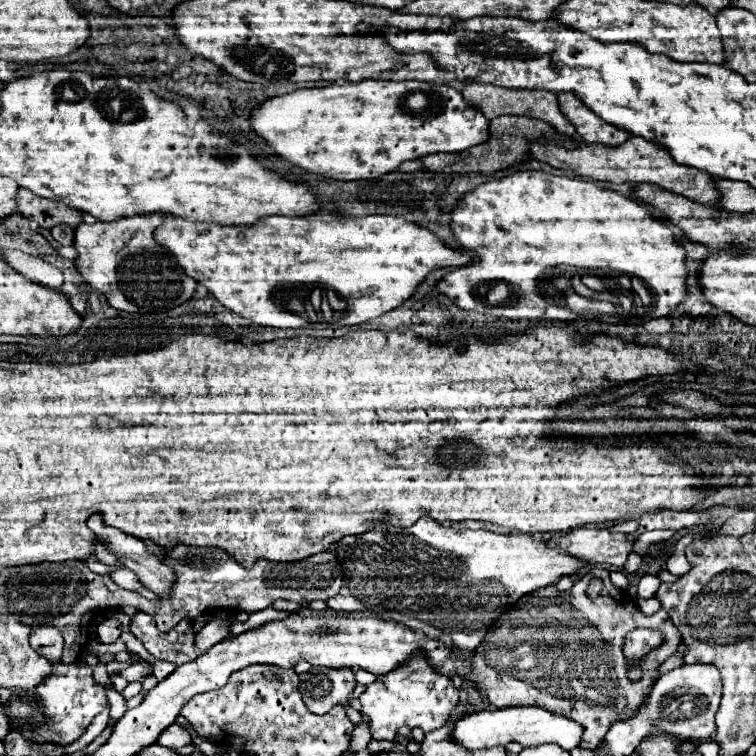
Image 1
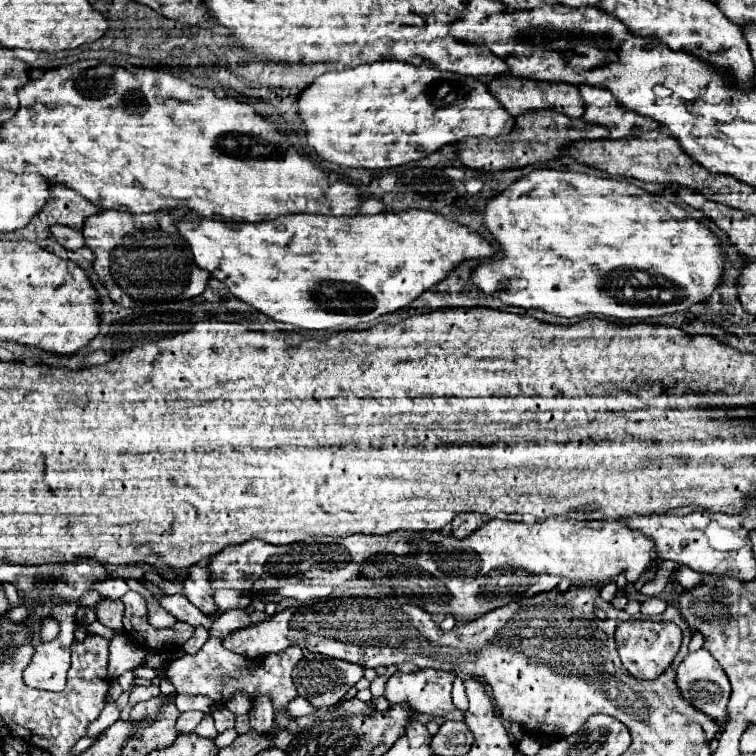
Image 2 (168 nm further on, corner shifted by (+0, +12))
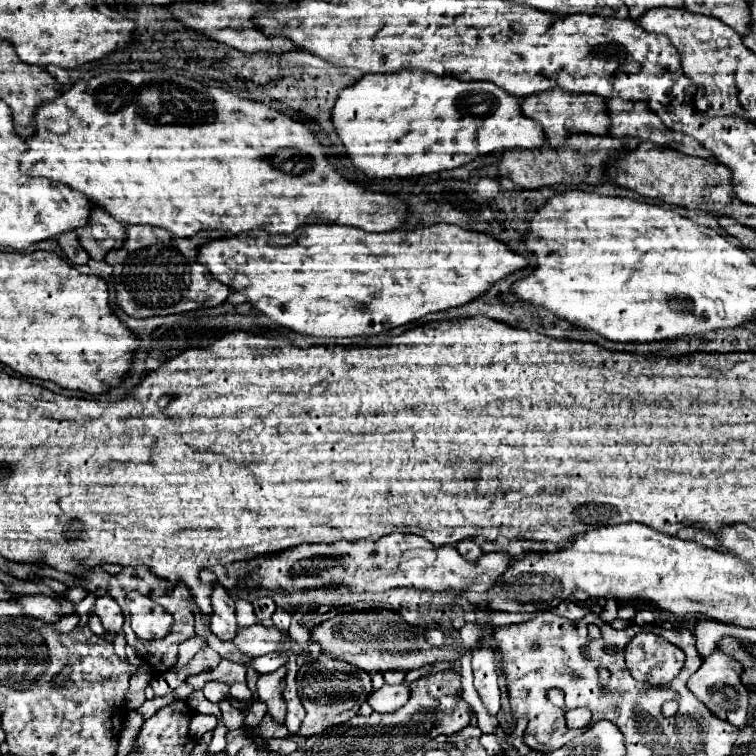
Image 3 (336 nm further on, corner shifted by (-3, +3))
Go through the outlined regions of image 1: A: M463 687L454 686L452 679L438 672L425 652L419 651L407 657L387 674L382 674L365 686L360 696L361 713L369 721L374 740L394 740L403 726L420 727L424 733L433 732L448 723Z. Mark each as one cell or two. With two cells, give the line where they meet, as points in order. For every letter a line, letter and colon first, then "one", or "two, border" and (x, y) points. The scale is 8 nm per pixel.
A: one

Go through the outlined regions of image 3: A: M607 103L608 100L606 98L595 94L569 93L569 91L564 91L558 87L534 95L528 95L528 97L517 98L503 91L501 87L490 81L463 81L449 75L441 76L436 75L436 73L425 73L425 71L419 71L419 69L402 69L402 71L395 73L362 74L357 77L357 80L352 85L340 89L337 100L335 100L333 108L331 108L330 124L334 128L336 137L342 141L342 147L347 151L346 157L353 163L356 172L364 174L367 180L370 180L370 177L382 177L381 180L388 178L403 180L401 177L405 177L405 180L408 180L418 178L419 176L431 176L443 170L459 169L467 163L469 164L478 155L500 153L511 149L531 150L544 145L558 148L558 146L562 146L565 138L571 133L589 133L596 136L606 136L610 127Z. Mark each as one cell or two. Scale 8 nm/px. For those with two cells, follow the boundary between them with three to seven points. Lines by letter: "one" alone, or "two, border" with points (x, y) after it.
A: two, border (520, 98), (520, 110), (526, 117), (534, 120), (541, 126), (546, 144)

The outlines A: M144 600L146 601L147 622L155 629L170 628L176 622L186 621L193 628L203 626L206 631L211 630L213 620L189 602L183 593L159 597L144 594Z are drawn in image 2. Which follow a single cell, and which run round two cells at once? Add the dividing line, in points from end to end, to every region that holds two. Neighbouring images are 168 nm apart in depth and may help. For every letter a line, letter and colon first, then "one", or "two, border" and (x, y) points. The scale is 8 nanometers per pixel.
A: two, border (157, 597), (156, 599), (179, 620)

